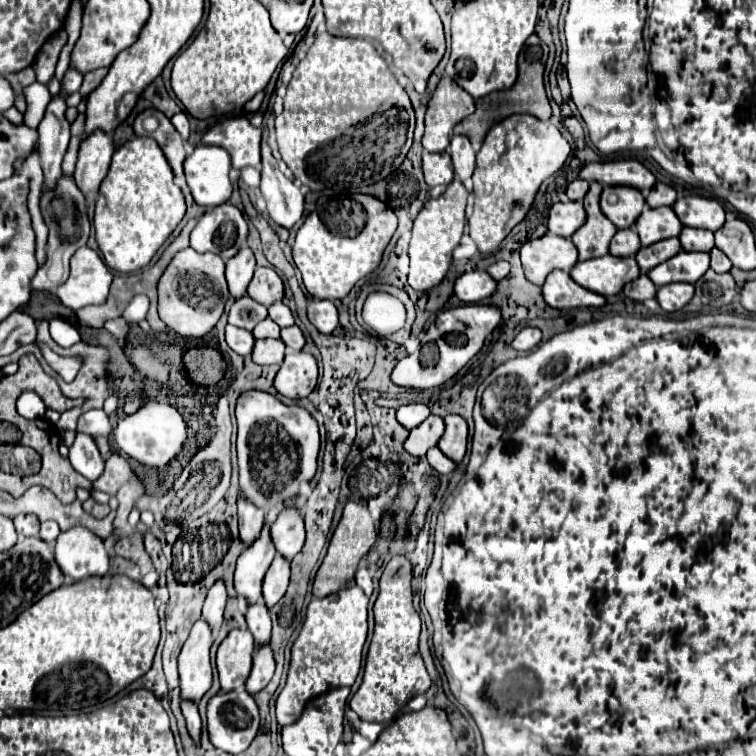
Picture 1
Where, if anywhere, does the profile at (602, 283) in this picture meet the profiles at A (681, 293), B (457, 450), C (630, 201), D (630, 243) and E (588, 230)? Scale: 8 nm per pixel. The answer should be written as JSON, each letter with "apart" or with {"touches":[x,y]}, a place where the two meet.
{"A":"apart","B":"apart","C":"apart","D":{"touches":[621,256]},"E":{"touches":[593,258]}}

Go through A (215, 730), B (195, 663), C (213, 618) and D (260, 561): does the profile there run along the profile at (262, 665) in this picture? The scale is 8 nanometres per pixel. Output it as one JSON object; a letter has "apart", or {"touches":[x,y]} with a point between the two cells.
{"A":{"touches":[248,691]},"B":"apart","C":"apart","D":"apart"}

